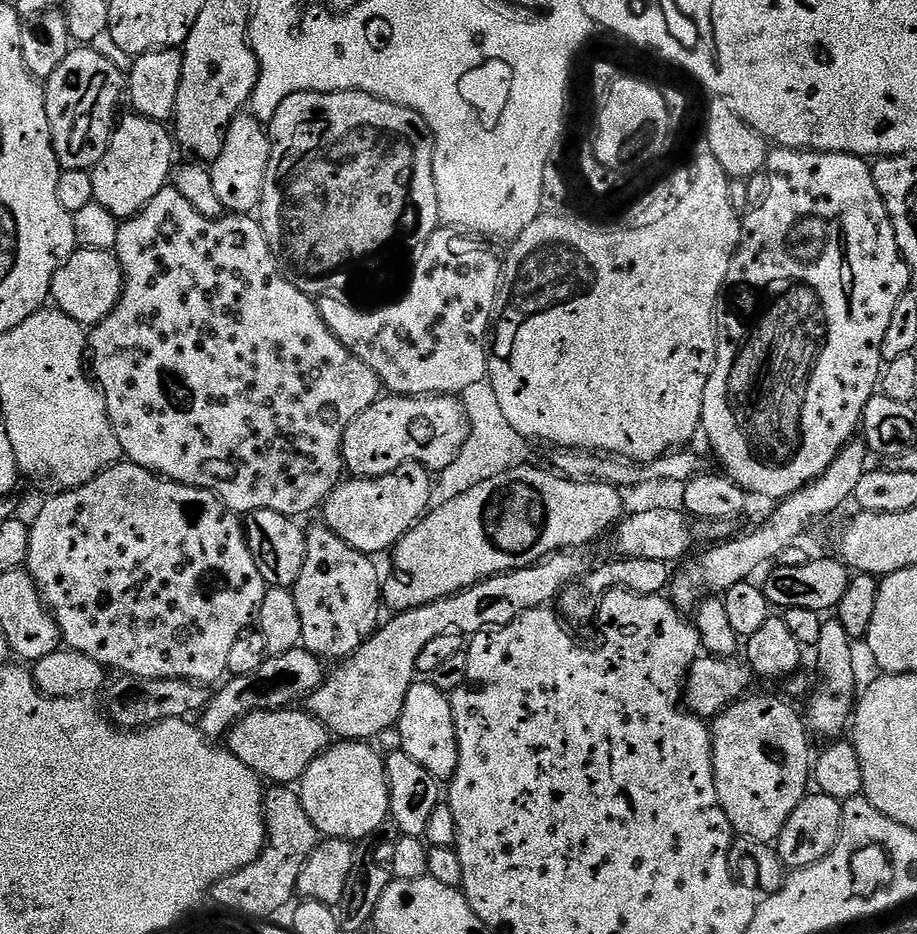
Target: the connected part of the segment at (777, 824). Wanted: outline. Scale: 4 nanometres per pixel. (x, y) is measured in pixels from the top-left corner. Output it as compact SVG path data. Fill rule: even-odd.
M752 695L737 700L711 721L714 786L733 833L745 840L772 844L782 834L782 826L786 826L790 814L794 814L796 807L809 795L814 756L808 753L810 732L801 713L799 716L786 701L776 696Z

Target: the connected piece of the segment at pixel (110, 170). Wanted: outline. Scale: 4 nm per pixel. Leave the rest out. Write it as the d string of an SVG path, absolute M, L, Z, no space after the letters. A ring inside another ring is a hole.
M121 115L117 119L115 128L112 129L112 137L106 154L102 154L100 161L90 170L94 178L95 203L106 206L106 210L110 210L110 214L114 214L116 219L121 222L139 214L146 206L146 202L150 202L150 198L154 198L154 194L169 187L174 161L177 159L175 156L176 152L178 153L178 145L173 133L169 129L167 132L164 128L167 127L161 121L151 120L145 116Z

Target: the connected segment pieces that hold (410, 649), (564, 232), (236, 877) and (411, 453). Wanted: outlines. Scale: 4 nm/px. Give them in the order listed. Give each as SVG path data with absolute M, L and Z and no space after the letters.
M584 550L553 552L551 556L544 557L536 564L525 568L515 568L509 572L500 572L497 576L480 580L474 586L470 586L453 596L438 598L429 604L395 613L391 617L393 620L388 620L385 624L383 621L372 635L365 639L353 656L349 656L347 660L339 661L333 667L336 669L329 676L327 673L321 679L318 687L306 698L307 711L319 718L327 726L329 733L341 741L372 742L375 741L375 736L380 736L383 732L390 731L391 728L393 731L399 725L402 706L406 702L406 694L418 676L416 671L418 654L422 654L422 649L431 640L447 632L455 632L471 638L478 632L505 628L514 618L526 614L526 610L551 605L553 603L551 600L555 601L561 592L571 589L577 581L588 575L590 563L588 564L586 553L587 551Z
M697 155L694 162L685 163L684 169L680 171L680 175L676 176L676 188L680 188L680 192L676 192L676 188L672 188L672 212L668 212L668 216L664 216L664 220L660 220L660 224L656 224L656 228L640 228L640 232L611 232L603 223L590 223L586 221L575 221L574 218L558 218L547 214L541 214L534 222L530 222L530 226L526 226L526 230L522 230L522 234L511 241L512 248L503 257L502 263L504 269L500 275L500 299L498 301L498 311L494 316L494 335L490 340L490 355L488 357L488 381L492 384L495 393L498 396L498 403L502 408L502 412L506 416L510 426L518 432L518 434L527 437L529 441L545 440L548 444L556 444L557 449L575 448L586 452L598 452L609 456L618 456L625 460L633 461L637 464L648 464L651 460L656 460L660 456L664 456L667 452L683 449L688 446L695 436L701 431L702 425L702 402L706 394L706 382L712 373L712 367L716 364L716 304L720 300L720 291L724 289L726 282L726 270L730 270L730 262L736 253L736 247L740 245L740 229L742 227L741 213L736 213L736 208L732 205L732 192L728 189L730 185L730 177L726 174L726 170L722 170L722 166L718 166L717 159L702 158Z
M272 786L265 791L264 827L266 839L259 858L250 862L250 866L216 881L212 890L216 904L244 916L272 916L284 907L287 909L293 903L292 896L297 895L298 874L302 874L302 866L306 866L318 843L314 822L310 822L310 814L306 814L302 806L299 791L292 786Z
M385 395L373 402L350 426L344 435L340 450L344 455L345 469L353 477L367 478L381 476L398 470L406 462L418 462L423 468L434 473L454 462L463 444L467 442L469 423L467 412L456 396L397 396Z

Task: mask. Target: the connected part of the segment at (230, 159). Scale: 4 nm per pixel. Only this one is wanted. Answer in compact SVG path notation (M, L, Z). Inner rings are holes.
M241 114L233 120L224 136L222 154L218 154L218 158L210 164L218 202L222 202L222 206L229 213L252 214L259 209L271 149L272 144L268 140L265 125L255 116Z

